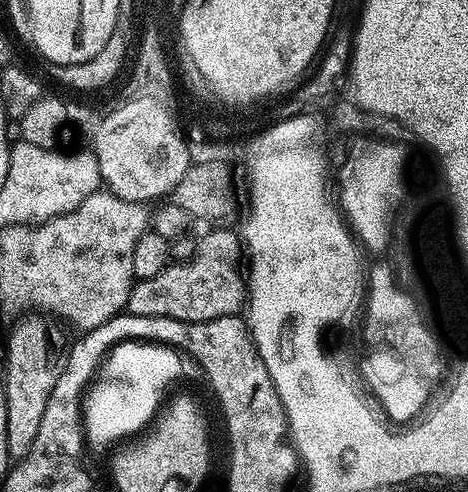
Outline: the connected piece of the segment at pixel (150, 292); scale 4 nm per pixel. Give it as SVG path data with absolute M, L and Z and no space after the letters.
M215 227L196 240L193 255L183 261L170 262L153 276L132 284L126 312L133 315L168 317L189 323L234 317L246 304L246 280L237 261L242 260L240 236L227 227Z

